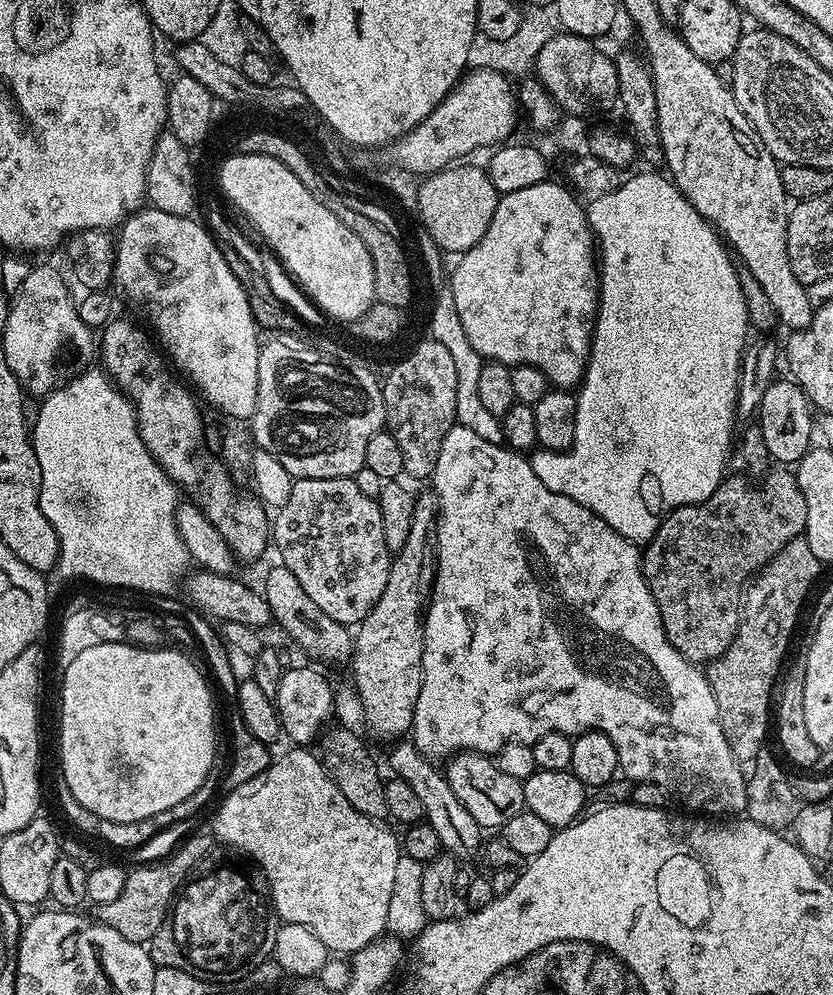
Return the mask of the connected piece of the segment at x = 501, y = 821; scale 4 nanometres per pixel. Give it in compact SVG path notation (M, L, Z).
M456 753L447 761L444 773L451 790L481 829L501 829L510 818L525 809L523 781L500 770L495 759L485 753Z

